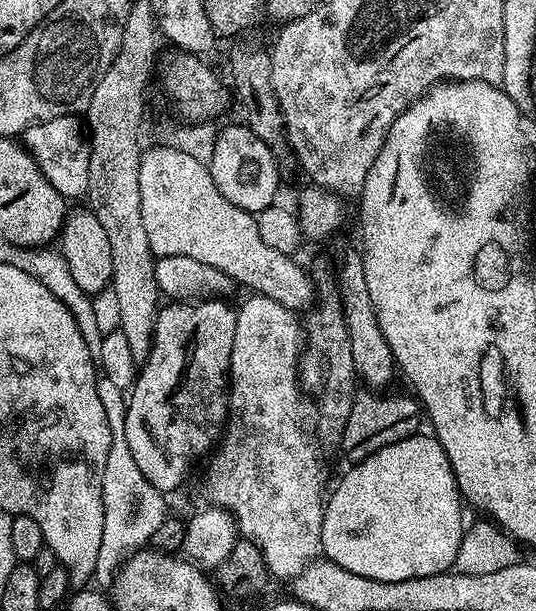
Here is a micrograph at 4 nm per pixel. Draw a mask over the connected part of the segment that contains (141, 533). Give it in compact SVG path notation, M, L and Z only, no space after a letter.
M98 378L100 405L104 407L104 416L108 416L108 428L112 432L112 448L108 448L108 464L104 464L102 495L104 496L104 540L100 540L100 556L96 556L96 568L93 581L99 587L106 588L113 583L115 574L122 563L137 549L145 547L162 521L168 517L163 491L158 490L140 472L136 460L132 460L132 451L124 436L127 395L111 380Z

